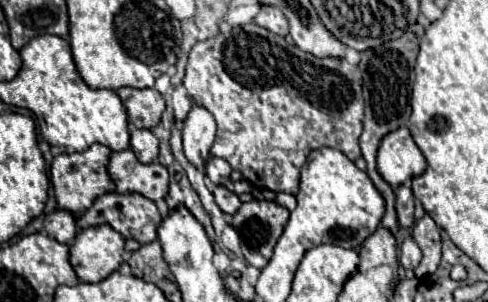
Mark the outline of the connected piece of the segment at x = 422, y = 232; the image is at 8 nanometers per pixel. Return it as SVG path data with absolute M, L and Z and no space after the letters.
M426 214L424 218L420 218L414 228L412 228L412 236L418 242L418 246L422 248L422 262L418 264L418 268L414 270L416 278L424 278L436 272L438 264L440 264L440 248L442 248L442 238L440 238L440 228L436 226L436 222Z

